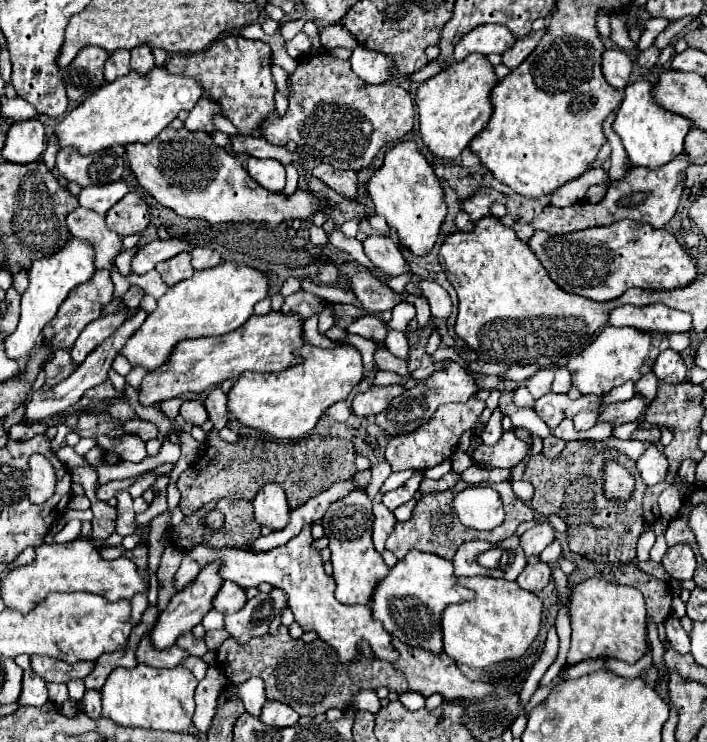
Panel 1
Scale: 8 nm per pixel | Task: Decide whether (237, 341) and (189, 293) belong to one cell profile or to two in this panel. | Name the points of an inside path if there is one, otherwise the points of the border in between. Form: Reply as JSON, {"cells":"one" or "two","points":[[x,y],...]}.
{"cells":"two","points":[[172,353],[177,343],[187,339],[220,337],[224,334],[232,333],[234,330],[240,329],[240,326],[243,326],[253,313]]}

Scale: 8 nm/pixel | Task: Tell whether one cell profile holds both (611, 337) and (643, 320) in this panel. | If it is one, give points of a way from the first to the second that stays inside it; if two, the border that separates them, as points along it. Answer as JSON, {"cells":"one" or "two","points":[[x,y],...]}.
{"cells":"two","points":[[608,325],[613,327],[632,327],[636,328],[636,330],[641,330],[641,332],[658,334],[689,332]]}

